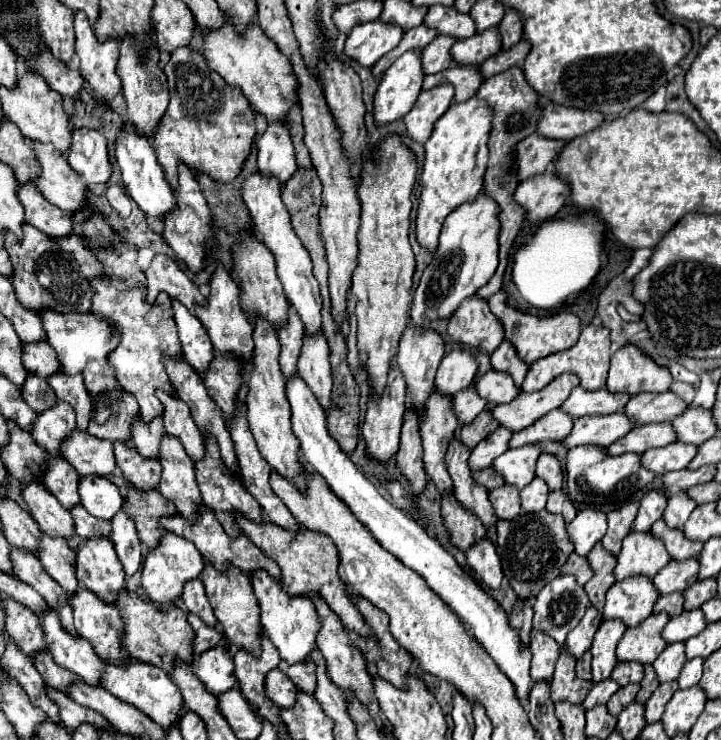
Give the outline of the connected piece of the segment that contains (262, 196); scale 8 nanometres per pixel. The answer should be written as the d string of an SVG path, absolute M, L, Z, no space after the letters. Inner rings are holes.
M260 172L248 176L244 182L244 188L242 188L242 196L252 214L252 224L254 224L254 230L256 230L260 242L264 242L276 258L278 278L290 300L290 306L296 310L296 314L304 322L304 330L306 330L304 334L314 336L314 334L322 332L322 314L320 314L322 296L318 290L318 282L312 276L312 260L290 224L290 214L280 198L280 186L278 186L276 178L264 178Z

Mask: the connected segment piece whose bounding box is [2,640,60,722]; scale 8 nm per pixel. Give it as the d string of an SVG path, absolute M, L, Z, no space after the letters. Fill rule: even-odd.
M8 640L8 644L6 644L6 652L2 656L2 670L8 670L8 674L14 680L18 680L20 686L24 686L24 690L30 696L30 702L36 708L44 710L52 722L60 722L60 710L48 698L48 692L44 688L44 682L42 682L38 670L34 668L32 658L22 654L12 640Z

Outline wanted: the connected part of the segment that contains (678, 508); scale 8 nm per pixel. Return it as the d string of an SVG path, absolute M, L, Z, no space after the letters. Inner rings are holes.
M678 492L668 498L668 508L664 512L664 520L670 528L682 528L694 508L696 508L696 502L686 492Z

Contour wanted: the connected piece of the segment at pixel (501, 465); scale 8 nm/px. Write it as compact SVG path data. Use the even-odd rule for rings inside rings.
M538 444L524 448L510 448L500 458L496 458L494 468L504 476L508 484L524 488L536 476L538 456L540 456Z

